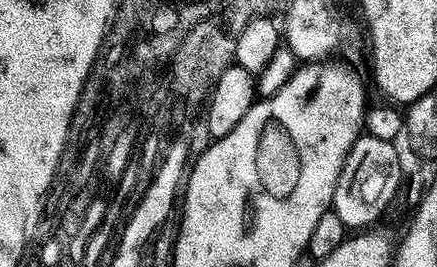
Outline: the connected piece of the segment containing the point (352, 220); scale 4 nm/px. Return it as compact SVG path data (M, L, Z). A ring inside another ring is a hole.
M361 135L353 143L349 155L343 160L343 170L337 179L335 194L331 200L333 211L345 223L348 230L359 231L371 227L375 220L386 211L399 184L403 181L403 165L395 150L395 141Z

